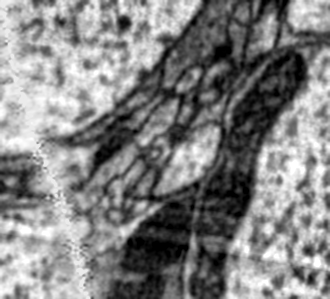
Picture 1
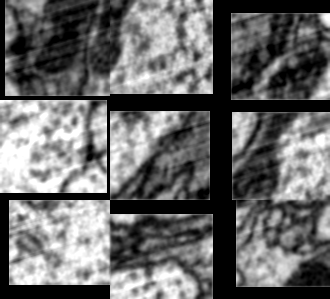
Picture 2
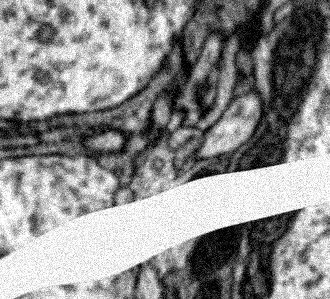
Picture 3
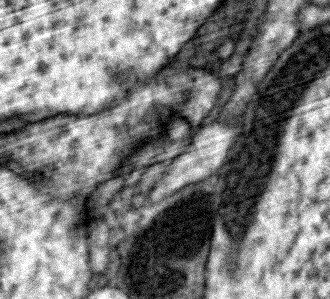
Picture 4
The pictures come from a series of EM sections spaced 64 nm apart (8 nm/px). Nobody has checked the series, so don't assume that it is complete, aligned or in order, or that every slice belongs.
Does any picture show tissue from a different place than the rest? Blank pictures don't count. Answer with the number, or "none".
none

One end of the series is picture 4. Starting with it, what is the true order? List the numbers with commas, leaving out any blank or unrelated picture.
4, 1, 3, 2

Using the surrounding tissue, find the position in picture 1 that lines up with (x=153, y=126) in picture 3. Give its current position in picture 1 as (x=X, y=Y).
(x=119, y=151)

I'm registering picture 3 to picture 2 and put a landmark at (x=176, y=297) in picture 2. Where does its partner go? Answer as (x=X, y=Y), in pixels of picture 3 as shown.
(x=95, y=188)

